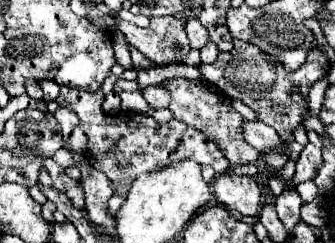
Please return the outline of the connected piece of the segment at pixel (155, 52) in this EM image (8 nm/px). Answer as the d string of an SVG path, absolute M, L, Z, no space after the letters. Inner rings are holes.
M154 18L146 28L120 22L118 28L136 50L140 50L148 60L156 64L182 64L184 56L188 56L190 52L184 24L180 18Z

